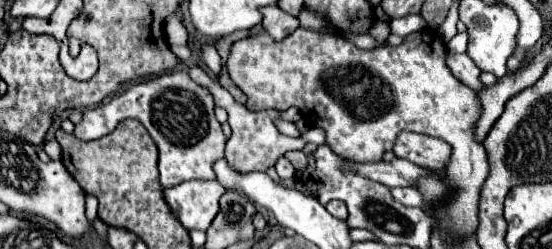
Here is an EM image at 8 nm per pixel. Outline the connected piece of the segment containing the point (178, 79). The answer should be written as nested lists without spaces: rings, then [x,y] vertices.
[[[170,71],[150,81],[134,83],[128,91],[112,97],[100,107],[88,109],[82,123],[76,125],[74,135],[82,141],[94,141],[112,133],[124,119],[138,119],[154,139],[160,153],[158,171],[162,187],[172,187],[190,179],[214,179],[212,165],[224,157],[226,137],[214,115],[210,91],[194,83],[188,71]]]

